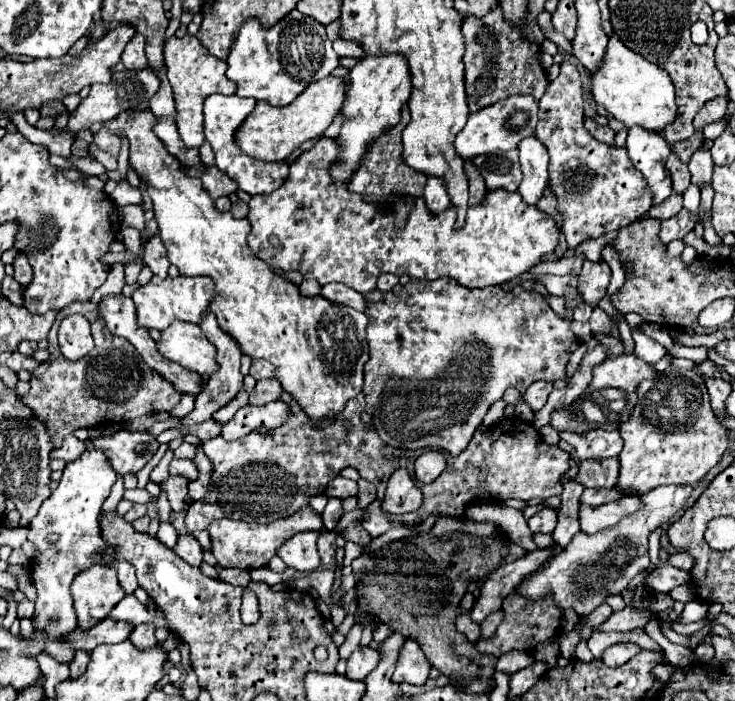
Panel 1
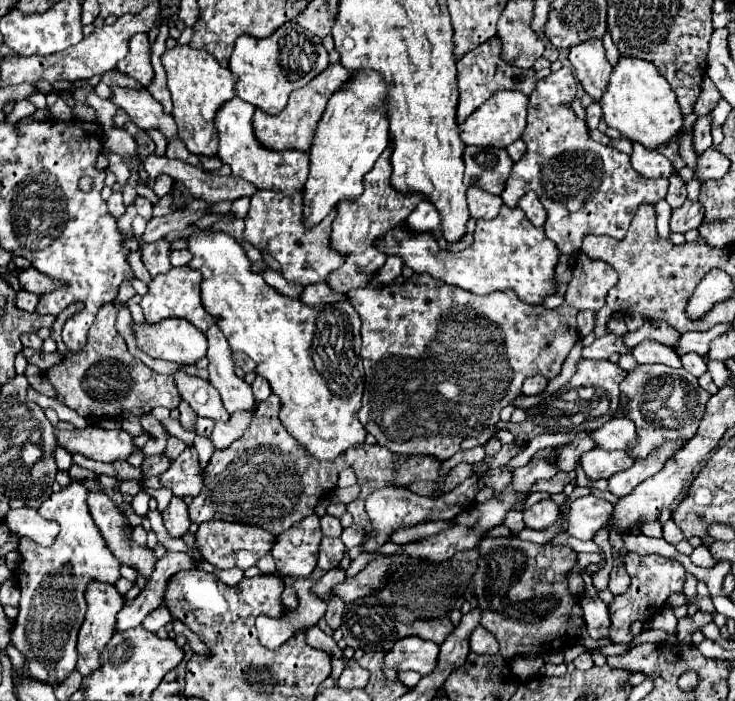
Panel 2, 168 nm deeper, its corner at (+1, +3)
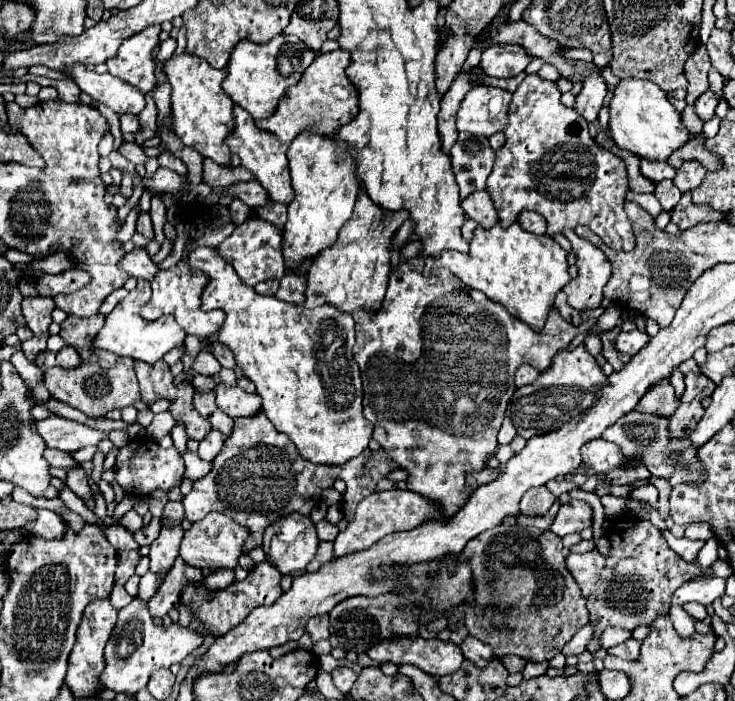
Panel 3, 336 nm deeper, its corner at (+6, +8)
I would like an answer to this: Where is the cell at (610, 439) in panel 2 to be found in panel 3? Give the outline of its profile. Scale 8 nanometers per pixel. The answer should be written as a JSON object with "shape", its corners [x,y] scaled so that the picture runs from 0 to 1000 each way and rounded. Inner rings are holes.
{"shape":[[[857,588],[852,593],[846,593],[830,613],[824,613],[819,619],[819,625],[824,625],[827,631],[835,631],[844,636],[846,648],[852,653],[871,653],[873,662],[884,670],[887,679],[898,679],[898,682],[909,682],[912,676],[912,659],[925,659],[925,690],[955,690],[961,685],[961,679],[955,676],[955,665],[950,659],[950,639],[941,639],[941,631],[933,625],[928,628],[917,628],[909,619],[909,608],[912,608],[912,596],[906,593],[893,593],[893,591],[873,591],[873,588]]]}

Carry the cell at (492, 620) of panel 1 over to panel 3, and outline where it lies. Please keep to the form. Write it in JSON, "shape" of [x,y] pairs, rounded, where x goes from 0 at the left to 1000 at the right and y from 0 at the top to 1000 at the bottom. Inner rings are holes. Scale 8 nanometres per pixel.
{"shape":[[[637,907],[637,910],[629,916],[626,924],[629,924],[631,936],[634,936],[639,944],[645,944],[650,953],[659,953],[667,942],[675,939],[675,933],[669,930],[669,924],[667,924],[664,919],[653,916],[653,913],[645,910],[645,907]]]}

